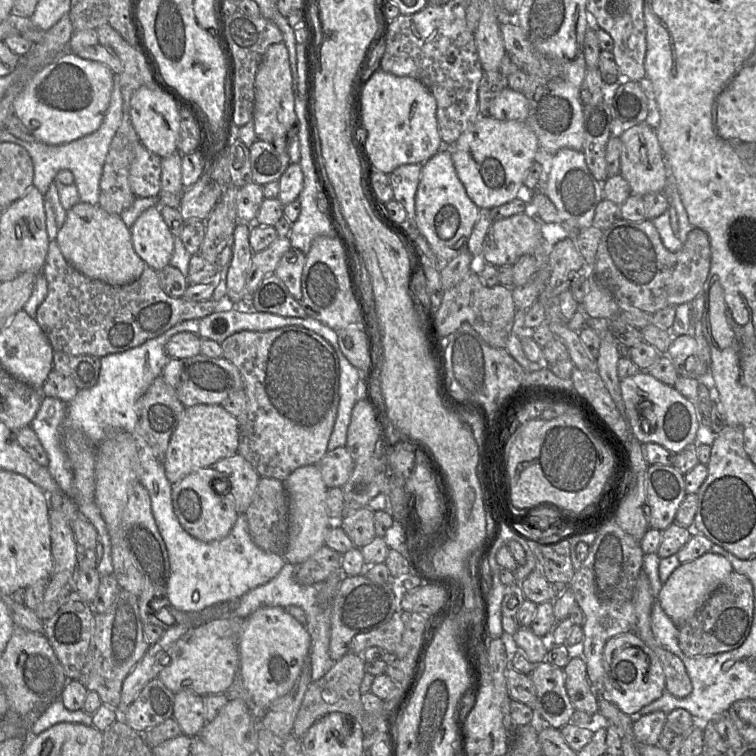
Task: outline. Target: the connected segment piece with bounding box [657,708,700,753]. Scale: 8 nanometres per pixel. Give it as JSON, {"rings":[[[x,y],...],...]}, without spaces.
{"rings":[[[678,708],[671,711],[657,745],[669,753],[676,753],[696,725],[700,724],[687,710]]]}

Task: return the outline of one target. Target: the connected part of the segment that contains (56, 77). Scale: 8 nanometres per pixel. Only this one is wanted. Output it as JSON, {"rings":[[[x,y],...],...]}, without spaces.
{"rings":[[[69,49],[53,62],[37,70],[13,102],[16,115],[33,137],[48,145],[70,143],[95,132],[109,107],[115,75],[106,65],[79,57]]]}

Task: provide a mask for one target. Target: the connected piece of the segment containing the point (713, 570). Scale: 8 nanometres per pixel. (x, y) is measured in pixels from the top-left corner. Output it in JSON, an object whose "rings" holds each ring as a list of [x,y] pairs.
{"rings":[[[707,552],[693,561],[681,563],[662,584],[659,602],[663,611],[676,626],[683,626],[733,570],[731,563],[725,557],[712,552]]]}

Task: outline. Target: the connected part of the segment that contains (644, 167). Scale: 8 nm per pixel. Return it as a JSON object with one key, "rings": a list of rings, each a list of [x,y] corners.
{"rings":[[[641,122],[626,129],[621,135],[619,174],[628,182],[631,194],[643,196],[650,192],[663,192],[668,176],[668,166],[658,142],[656,129]]]}

